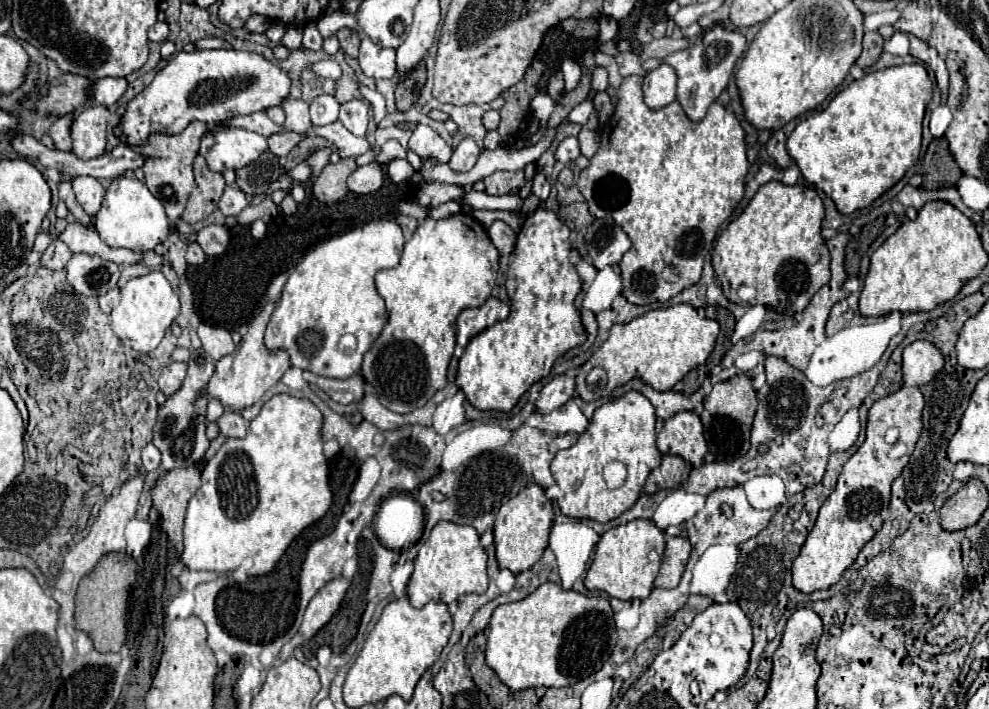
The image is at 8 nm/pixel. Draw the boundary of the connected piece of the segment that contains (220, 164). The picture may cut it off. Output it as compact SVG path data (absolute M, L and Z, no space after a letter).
M227 129L205 135L199 153L211 171L223 173L225 169L241 169L253 163L265 149L267 139L263 135L245 129Z

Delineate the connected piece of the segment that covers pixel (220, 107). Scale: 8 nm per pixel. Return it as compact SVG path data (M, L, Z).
M181 51L177 53L155 79L129 103L121 115L119 127L123 131L123 141L127 145L143 145L149 135L179 135L189 123L203 121L213 125L235 115L249 115L255 111L281 105L289 95L287 73L267 61L263 55L249 51Z

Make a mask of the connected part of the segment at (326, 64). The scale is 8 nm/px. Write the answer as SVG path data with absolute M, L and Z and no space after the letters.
M319 61L319 63L313 63L311 69L313 69L317 75L325 77L325 79L333 79L333 81L335 81L335 79L341 77L341 67L339 67L335 61Z

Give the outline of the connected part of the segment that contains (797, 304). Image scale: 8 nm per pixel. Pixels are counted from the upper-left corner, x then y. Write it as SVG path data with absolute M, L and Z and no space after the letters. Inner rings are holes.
M769 181L759 187L745 211L733 219L717 239L713 249L713 269L721 281L721 289L727 299L739 305L771 305L783 313L797 313L807 307L811 297L829 283L829 249L821 237L821 221L825 207L815 187L811 185L785 185L781 181Z

